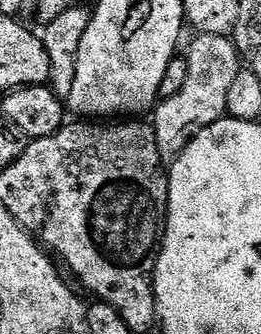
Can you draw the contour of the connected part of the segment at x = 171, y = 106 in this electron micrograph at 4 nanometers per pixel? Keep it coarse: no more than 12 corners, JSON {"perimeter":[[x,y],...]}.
{"perimeter":[[198,34],[185,80],[152,112],[165,161],[226,114],[230,36]]}

